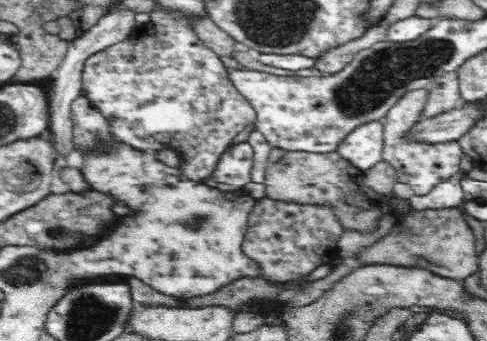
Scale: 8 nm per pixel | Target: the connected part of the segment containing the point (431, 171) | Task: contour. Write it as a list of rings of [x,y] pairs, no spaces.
[[[425,89],[406,92],[390,108],[390,111],[387,111],[383,121],[383,160],[394,166],[397,171],[397,181],[408,183],[416,195],[430,193],[435,185],[458,173],[461,170],[460,161],[463,154],[458,141],[432,144],[413,141],[407,137],[411,127],[424,118],[423,109],[427,102],[427,92]]]

